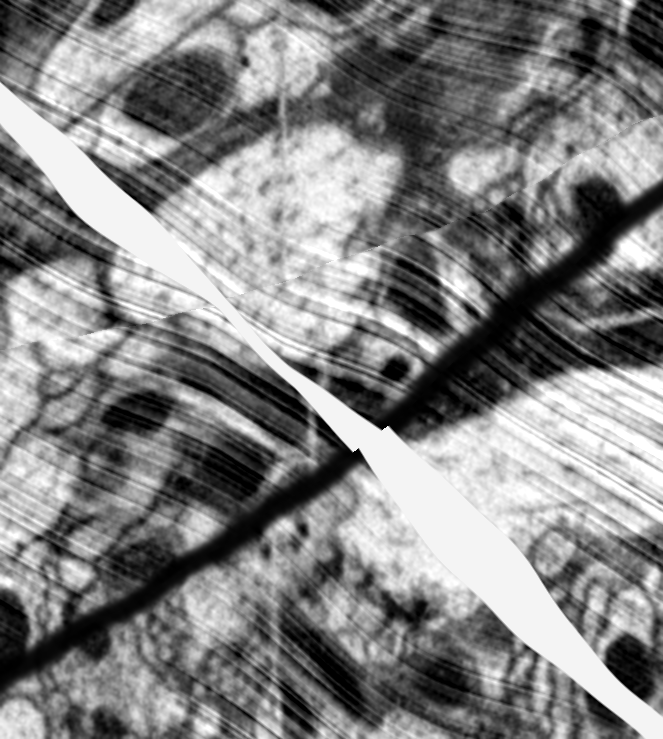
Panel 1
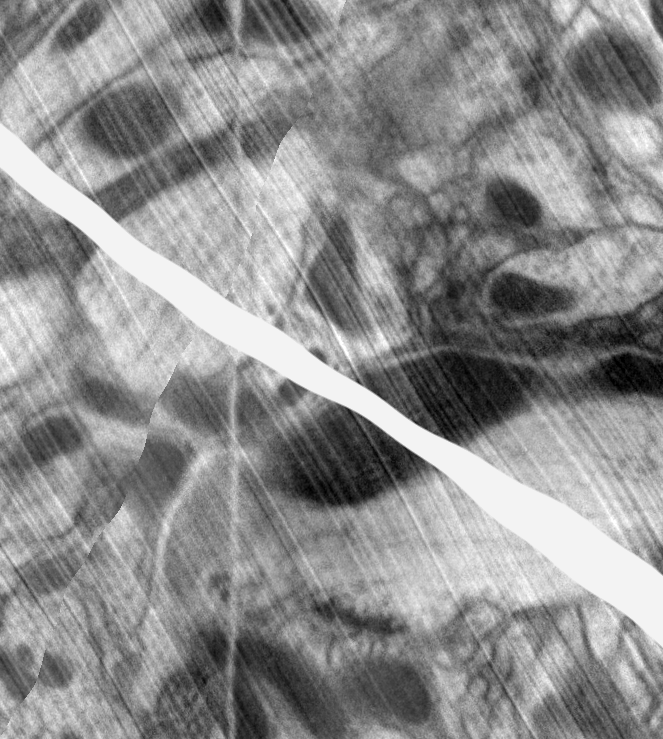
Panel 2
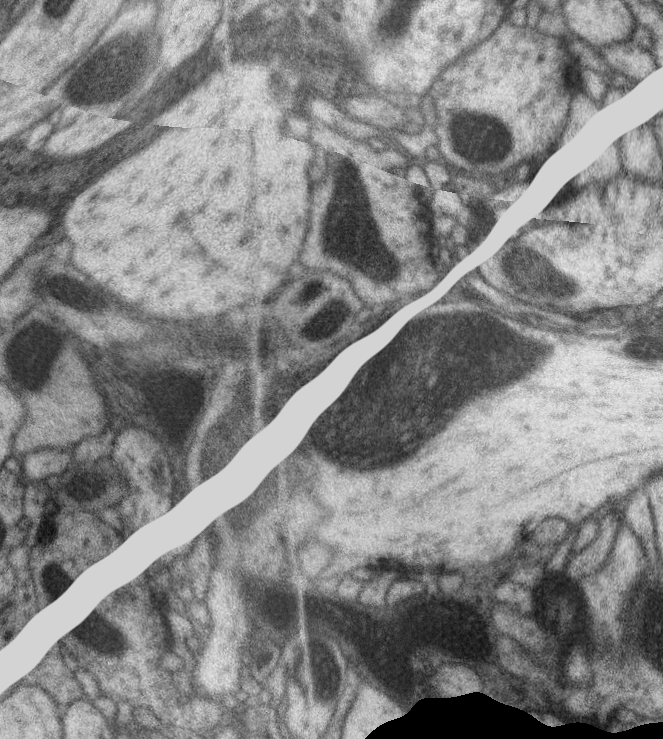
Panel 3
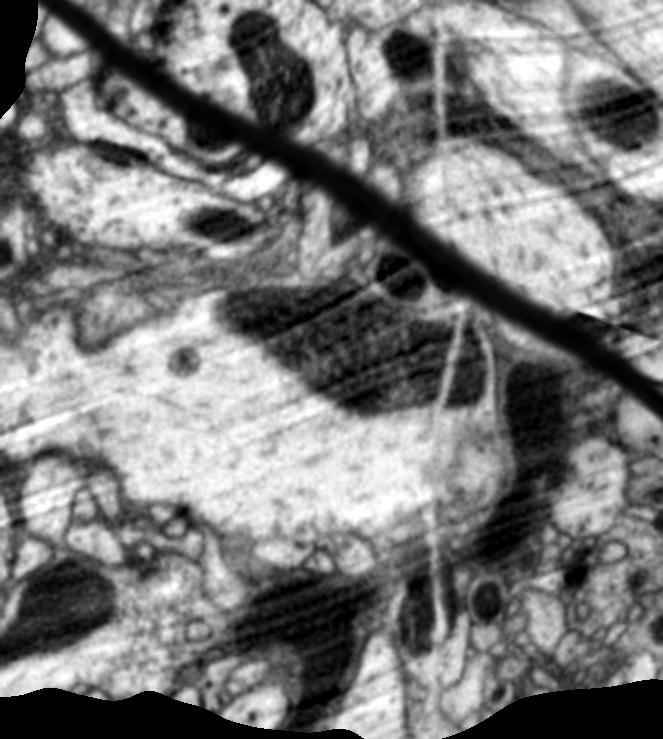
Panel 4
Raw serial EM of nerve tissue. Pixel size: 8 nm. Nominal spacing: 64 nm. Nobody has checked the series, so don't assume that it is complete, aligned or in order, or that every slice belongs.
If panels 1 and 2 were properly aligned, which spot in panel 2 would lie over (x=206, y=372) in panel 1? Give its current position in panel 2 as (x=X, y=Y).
(x=123, y=399)

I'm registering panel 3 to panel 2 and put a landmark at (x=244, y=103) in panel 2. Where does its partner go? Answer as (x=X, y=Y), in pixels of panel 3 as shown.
(x=229, y=0)

